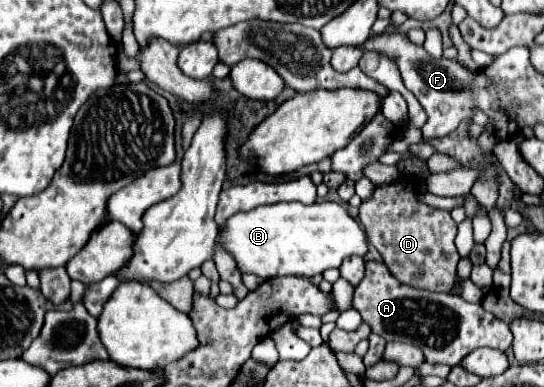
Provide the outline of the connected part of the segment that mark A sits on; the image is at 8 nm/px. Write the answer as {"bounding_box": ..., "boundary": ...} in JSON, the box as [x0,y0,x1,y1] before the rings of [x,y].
{"bounding_box":[353,261,513,367],"boundary":[[[381,261],[367,263],[365,277],[355,287],[353,309],[357,309],[363,317],[363,321],[371,325],[373,333],[385,337],[387,341],[401,341],[401,343],[411,343],[411,345],[419,347],[423,351],[427,363],[445,363],[445,365],[453,367],[453,365],[459,365],[463,361],[463,357],[467,357],[467,353],[471,353],[477,347],[495,347],[495,349],[505,351],[513,341],[509,325],[499,321],[491,313],[487,313],[479,303],[463,301],[461,297],[451,295],[451,293],[435,293],[435,291],[423,291],[423,289],[419,291],[415,287],[403,285],[397,277],[393,277],[389,273],[387,265],[383,265]]]}

